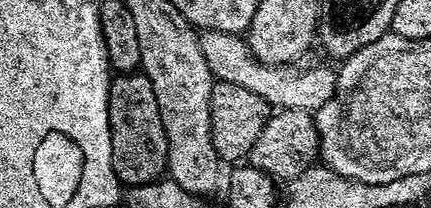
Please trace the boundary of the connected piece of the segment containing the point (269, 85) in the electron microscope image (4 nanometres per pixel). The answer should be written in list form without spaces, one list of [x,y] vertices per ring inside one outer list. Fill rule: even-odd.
[[[207,31],[203,37],[203,50],[209,68],[217,81],[229,86],[242,87],[254,92],[271,107],[280,107],[288,112],[313,113],[325,109],[322,102],[330,82],[338,82],[336,71],[318,69],[314,76],[294,76],[279,67],[265,65],[257,60],[250,49],[249,43],[240,36],[228,35],[216,31]]]

